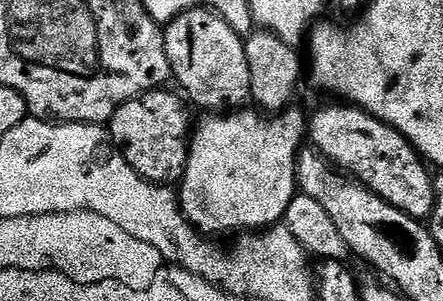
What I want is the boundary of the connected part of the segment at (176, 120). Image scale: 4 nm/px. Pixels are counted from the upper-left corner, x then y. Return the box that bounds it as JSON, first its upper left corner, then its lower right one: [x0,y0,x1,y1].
[110,87,190,187]

